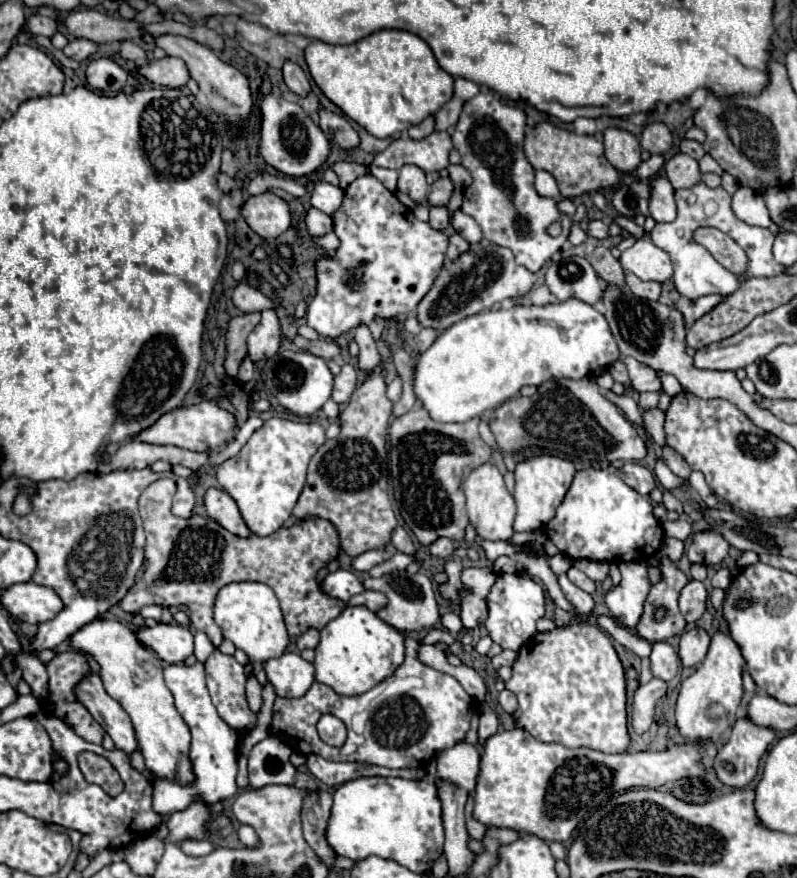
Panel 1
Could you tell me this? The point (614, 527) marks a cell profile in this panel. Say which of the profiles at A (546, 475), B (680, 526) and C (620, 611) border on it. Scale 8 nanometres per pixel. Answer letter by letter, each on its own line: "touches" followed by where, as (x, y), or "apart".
A: touches (562, 500)
B: touches (662, 529)
C: touches (634, 561)

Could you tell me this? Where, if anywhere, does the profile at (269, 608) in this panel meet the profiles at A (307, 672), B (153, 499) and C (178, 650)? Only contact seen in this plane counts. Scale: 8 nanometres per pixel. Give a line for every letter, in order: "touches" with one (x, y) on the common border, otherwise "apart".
A: touches (275, 657)
B: touches (252, 581)
C: apart

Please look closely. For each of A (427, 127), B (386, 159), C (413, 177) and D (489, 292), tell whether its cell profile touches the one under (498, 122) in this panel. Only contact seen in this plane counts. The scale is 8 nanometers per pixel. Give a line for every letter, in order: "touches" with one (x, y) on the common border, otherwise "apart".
A: apart
B: touches (451, 139)
C: apart
D: touches (512, 253)

